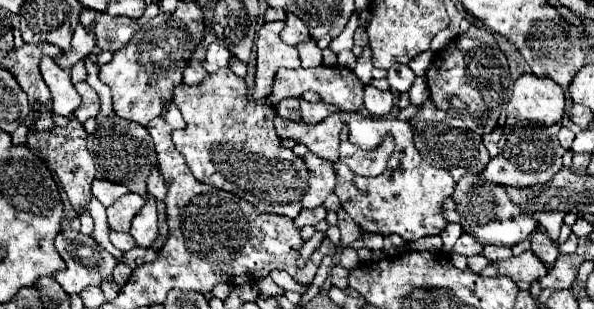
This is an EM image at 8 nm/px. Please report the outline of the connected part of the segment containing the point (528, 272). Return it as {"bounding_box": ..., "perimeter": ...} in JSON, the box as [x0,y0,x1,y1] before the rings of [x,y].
{"bounding_box":[481,250,549,293],"perimeter":[[[527,250],[521,256],[489,264],[485,270],[481,270],[481,276],[509,276],[515,280],[519,290],[530,293],[529,288],[533,280],[545,276],[547,272],[549,268],[531,250]]]}

